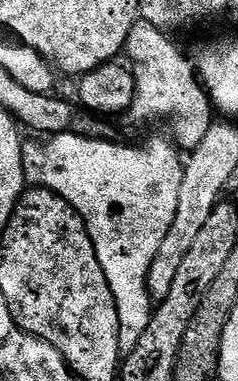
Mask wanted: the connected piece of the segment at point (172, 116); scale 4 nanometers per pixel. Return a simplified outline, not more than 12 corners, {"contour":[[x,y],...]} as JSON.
{"contour":[[138,19],[125,43],[136,80],[127,118],[163,118],[190,152],[215,122],[194,63]]}

